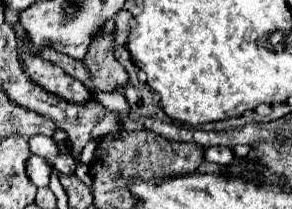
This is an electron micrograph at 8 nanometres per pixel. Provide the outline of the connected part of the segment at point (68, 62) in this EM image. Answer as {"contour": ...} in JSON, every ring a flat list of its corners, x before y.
{"contour":[[109,19,105,23,105,27,93,37,91,45,89,45,89,53,79,61,79,59,73,59,73,57,67,57,63,53,57,53,53,47,41,47,35,51,37,57,43,57,55,65,59,65,67,75,71,75,73,79,81,81,91,93,93,91,103,91,103,93,111,93,111,91,121,91,127,83,129,83,129,73,125,71,125,67,119,65,119,61,115,59,115,19]]}

